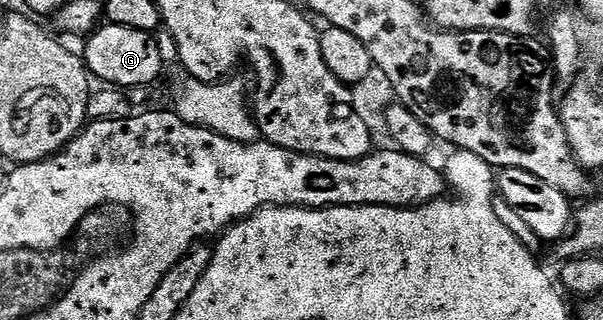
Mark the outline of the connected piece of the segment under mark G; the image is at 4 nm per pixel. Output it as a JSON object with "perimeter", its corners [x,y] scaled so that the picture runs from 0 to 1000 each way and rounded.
{"perimeter":[[[169,78],[146,109],[148,131],[138,153],[141,203],[163,259],[181,275],[216,275],[214,269],[247,269],[267,231],[274,181],[267,172],[267,144],[249,100],[231,100],[224,88]]]}

